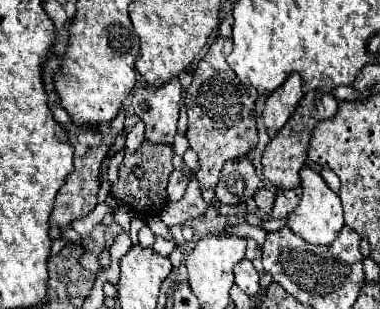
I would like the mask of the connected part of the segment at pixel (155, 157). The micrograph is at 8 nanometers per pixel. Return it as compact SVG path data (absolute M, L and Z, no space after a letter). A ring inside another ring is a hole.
M144 141L136 151L132 153L124 153L124 161L122 165L118 167L118 177L120 177L120 183L112 185L112 195L120 201L120 205L124 205L126 209L134 211L138 217L150 217L154 215L156 209L164 209L166 205L166 183L168 183L168 177L170 173L174 171L172 167L172 147L170 145L158 145L158 143L150 143L150 141ZM132 167L144 167L146 173L142 179L136 179L132 175Z

